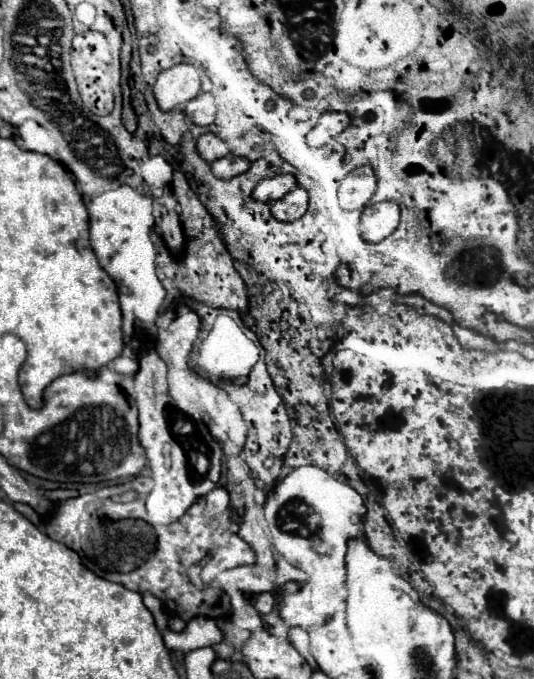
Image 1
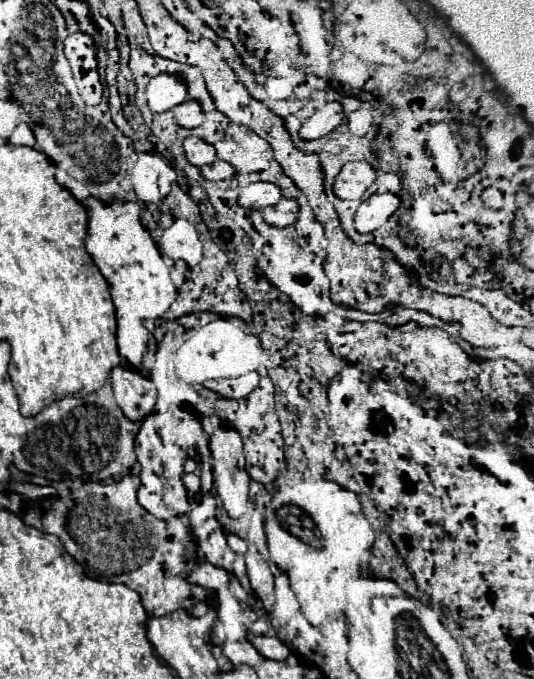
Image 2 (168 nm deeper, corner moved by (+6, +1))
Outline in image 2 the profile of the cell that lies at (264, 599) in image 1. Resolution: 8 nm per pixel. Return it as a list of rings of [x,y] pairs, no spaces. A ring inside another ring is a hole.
[[[248,549],[244,553],[244,561],[250,589],[262,599],[266,611],[270,611],[274,605],[274,575],[268,569],[268,559],[258,549]]]

